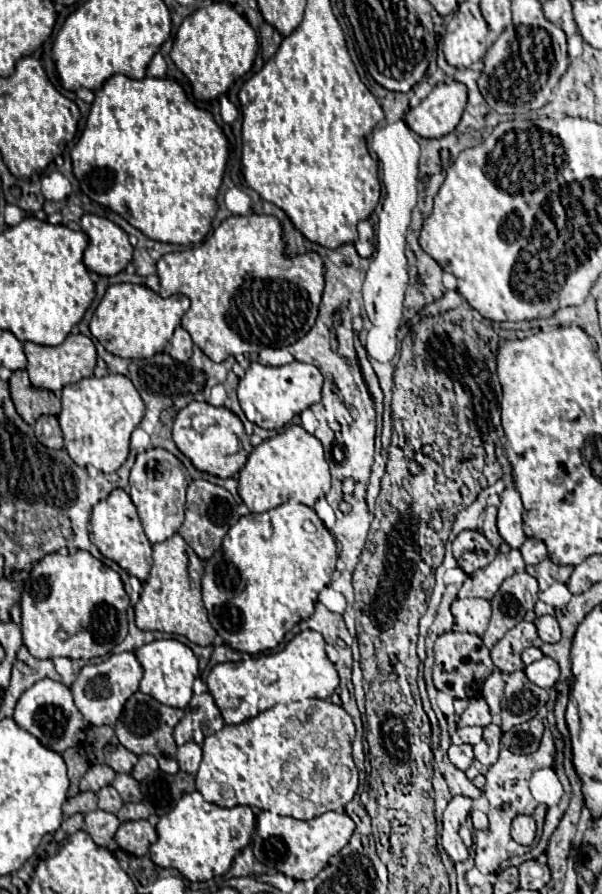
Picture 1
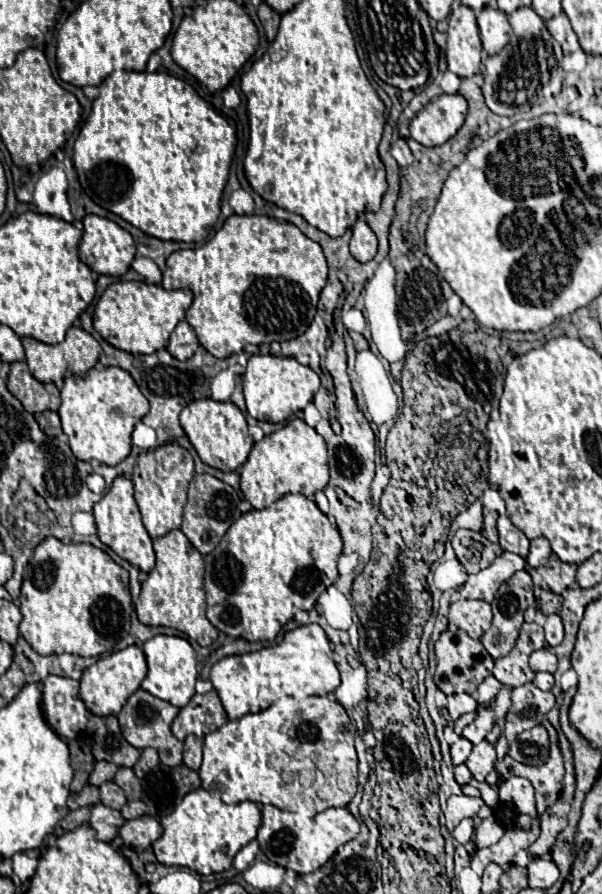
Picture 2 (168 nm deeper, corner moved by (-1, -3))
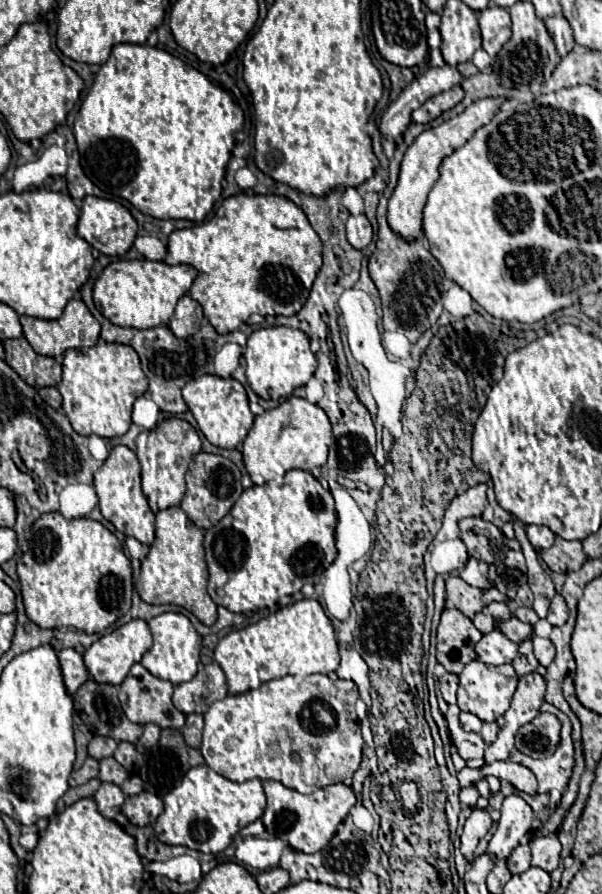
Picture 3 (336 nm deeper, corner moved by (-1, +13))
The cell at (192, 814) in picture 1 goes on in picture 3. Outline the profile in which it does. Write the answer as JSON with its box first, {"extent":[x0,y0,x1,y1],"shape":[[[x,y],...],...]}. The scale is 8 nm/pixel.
{"extent":[155,764,265,854],"shape":[[[207,764],[191,768],[183,782],[173,788],[165,798],[165,810],[155,822],[155,832],[165,844],[187,846],[205,854],[223,852],[233,836],[247,824],[261,818],[265,810],[265,792],[261,780],[231,782],[211,770]]]}

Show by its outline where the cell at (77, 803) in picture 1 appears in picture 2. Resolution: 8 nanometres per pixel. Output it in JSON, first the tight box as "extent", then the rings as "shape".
{"extent":[67,784,99,810],"shape":[[[87,784],[81,792],[71,794],[69,800],[67,800],[67,804],[69,804],[71,810],[77,810],[77,808],[81,808],[81,806],[89,806],[89,808],[91,808],[91,806],[99,804],[99,788]]]}

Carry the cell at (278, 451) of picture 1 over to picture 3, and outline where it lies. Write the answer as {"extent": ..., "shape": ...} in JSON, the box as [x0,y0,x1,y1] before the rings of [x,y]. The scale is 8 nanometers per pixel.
{"extent":[243,396,331,484],"shape":[[[291,396],[281,402],[277,408],[265,410],[263,414],[255,416],[253,428],[249,430],[243,442],[243,462],[253,478],[255,484],[265,484],[273,478],[283,476],[285,472],[299,468],[299,470],[313,470],[327,462],[327,448],[331,442],[331,422],[323,408],[317,404],[307,402],[305,398]]]}

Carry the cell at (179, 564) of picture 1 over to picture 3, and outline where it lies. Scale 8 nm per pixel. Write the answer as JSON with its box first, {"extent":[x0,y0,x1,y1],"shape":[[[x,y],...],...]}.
{"extent":[137,506,217,626],"shape":[[[179,506],[161,510],[155,522],[155,540],[149,546],[149,554],[141,562],[141,576],[137,584],[139,596],[147,604],[177,604],[187,608],[203,624],[211,626],[217,620],[217,604],[207,594],[207,578],[203,530],[197,528]]]}

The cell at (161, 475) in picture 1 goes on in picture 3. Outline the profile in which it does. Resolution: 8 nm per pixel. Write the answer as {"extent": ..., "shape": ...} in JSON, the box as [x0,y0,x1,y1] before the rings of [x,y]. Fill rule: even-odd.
{"extent":[137,416,201,512],"shape":[[[171,416],[159,422],[155,428],[141,432],[137,436],[137,458],[141,462],[141,480],[143,480],[143,492],[149,500],[149,506],[153,512],[179,506],[179,502],[185,496],[185,472],[189,462],[195,454],[201,452],[201,440],[197,436],[197,430],[183,418]],[[165,428],[169,428],[169,436],[165,434]]]}

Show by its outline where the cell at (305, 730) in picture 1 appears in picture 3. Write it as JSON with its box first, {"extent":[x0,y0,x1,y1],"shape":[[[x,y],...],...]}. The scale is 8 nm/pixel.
{"extent":[201,674,363,794],"shape":[[[311,674],[305,678],[283,676],[263,682],[259,688],[243,694],[227,694],[223,700],[213,702],[205,712],[201,754],[209,768],[233,782],[245,782],[251,778],[277,780],[301,794],[345,782],[359,768],[363,750],[361,724],[355,712],[357,700],[359,694],[351,680],[339,680],[329,674]]]}

